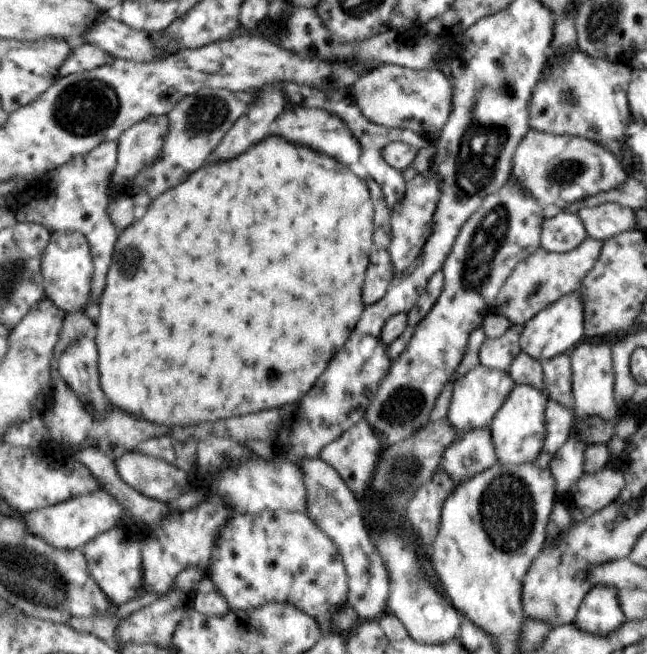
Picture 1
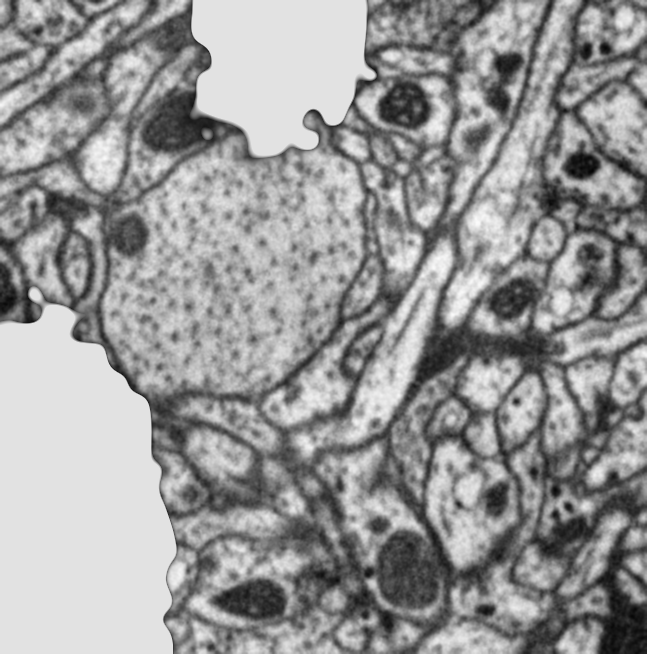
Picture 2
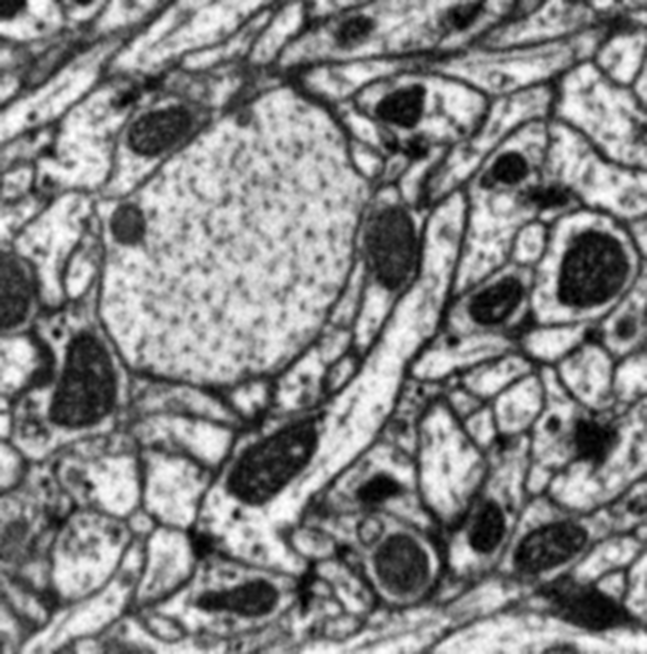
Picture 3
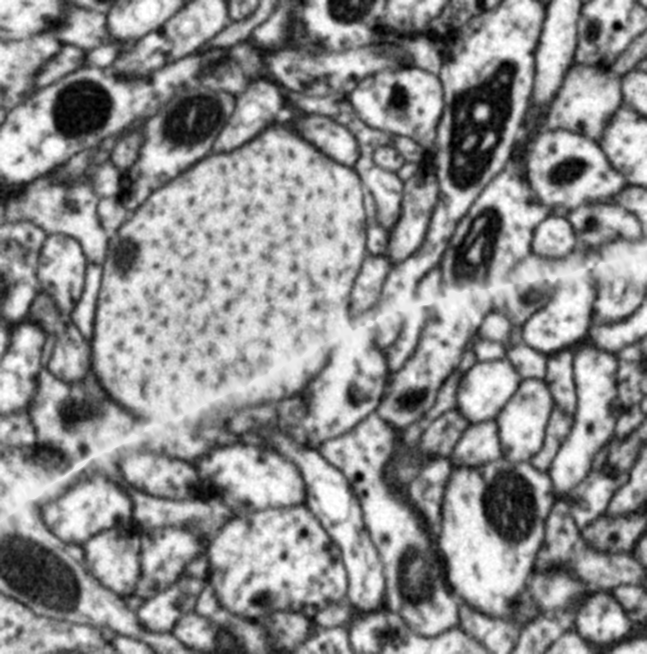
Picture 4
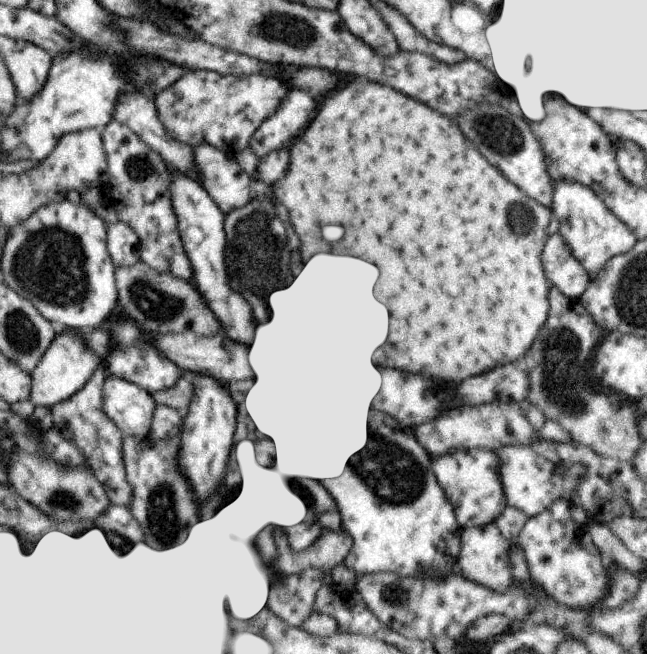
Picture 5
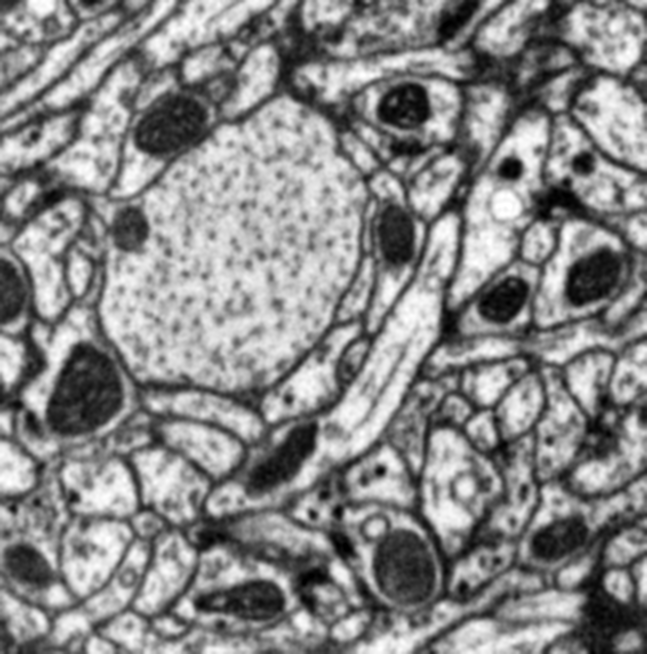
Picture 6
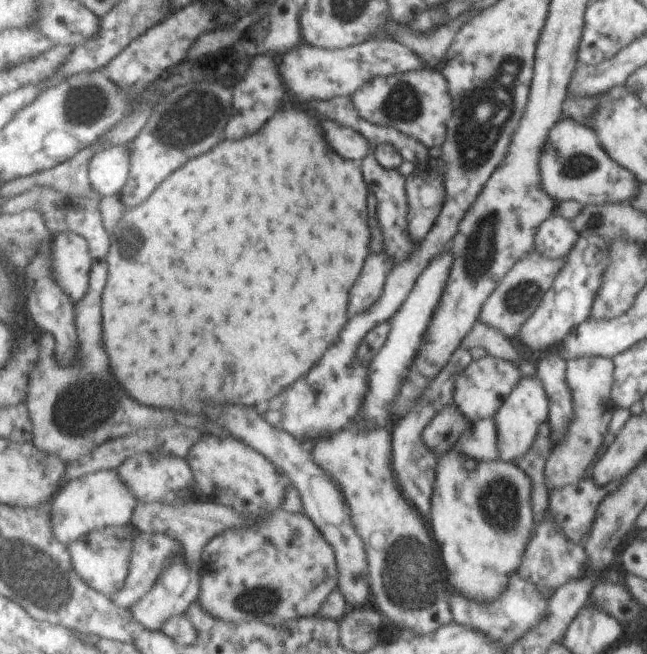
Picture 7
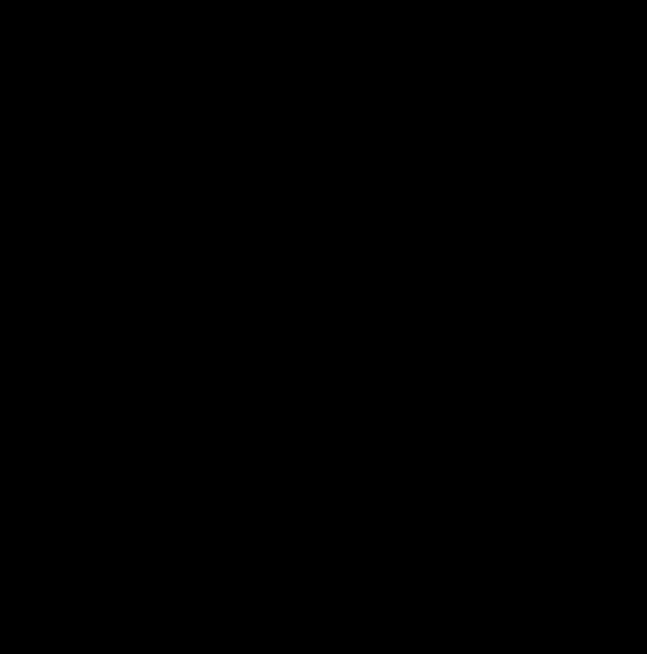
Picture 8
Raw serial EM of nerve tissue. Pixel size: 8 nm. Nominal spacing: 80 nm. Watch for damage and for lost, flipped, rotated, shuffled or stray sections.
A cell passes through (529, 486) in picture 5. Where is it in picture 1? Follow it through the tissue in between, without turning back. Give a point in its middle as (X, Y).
(69, 526)

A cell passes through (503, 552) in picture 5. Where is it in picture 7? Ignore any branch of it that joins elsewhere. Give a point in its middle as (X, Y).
(179, 586)

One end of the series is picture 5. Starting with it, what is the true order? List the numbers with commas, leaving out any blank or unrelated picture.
5, 3, 6, 2, 7, 4, 1

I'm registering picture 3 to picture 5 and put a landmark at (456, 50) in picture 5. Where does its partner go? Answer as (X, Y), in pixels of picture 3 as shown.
(190, 50)

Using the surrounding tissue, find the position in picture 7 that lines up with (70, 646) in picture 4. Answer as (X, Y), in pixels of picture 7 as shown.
(65, 648)

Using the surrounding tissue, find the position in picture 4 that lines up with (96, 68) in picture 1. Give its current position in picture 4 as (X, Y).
(91, 70)

